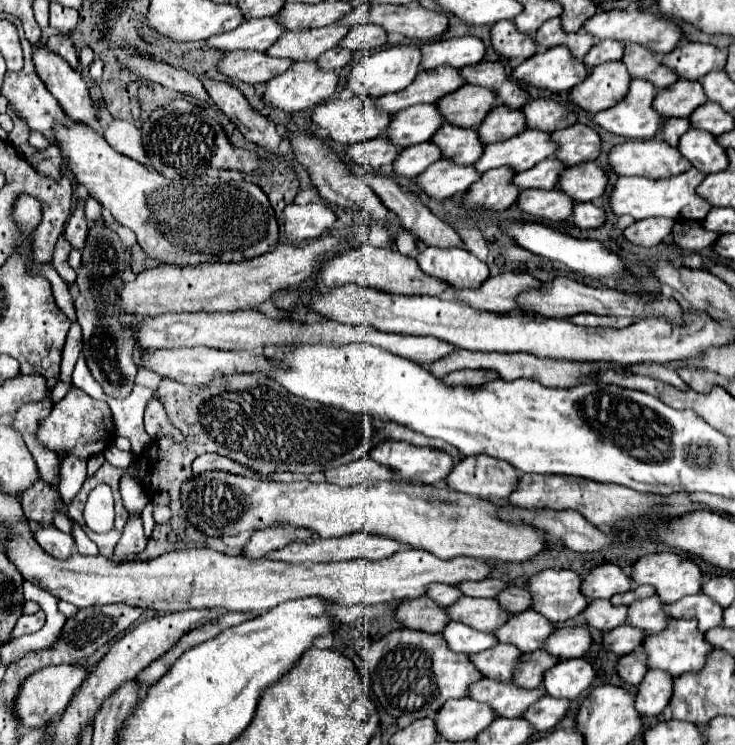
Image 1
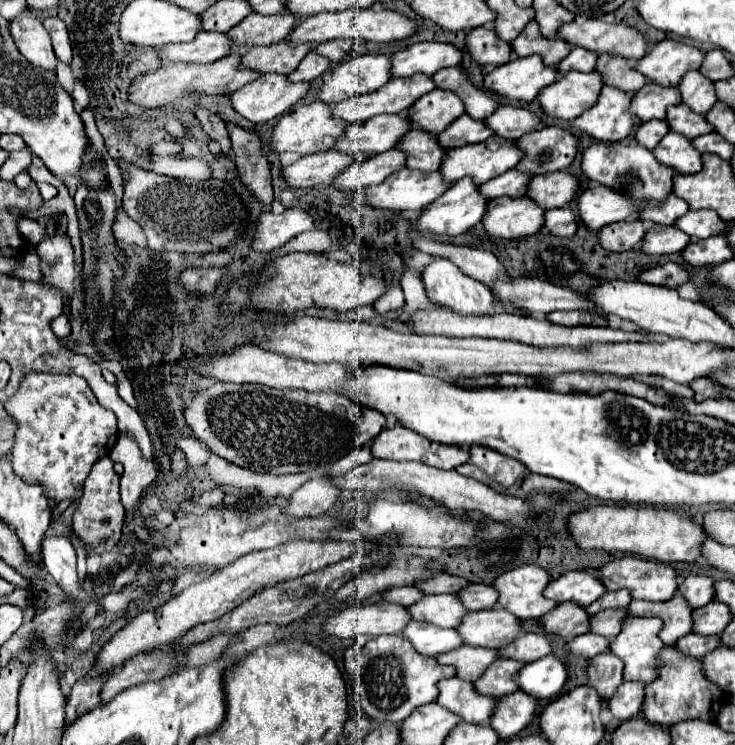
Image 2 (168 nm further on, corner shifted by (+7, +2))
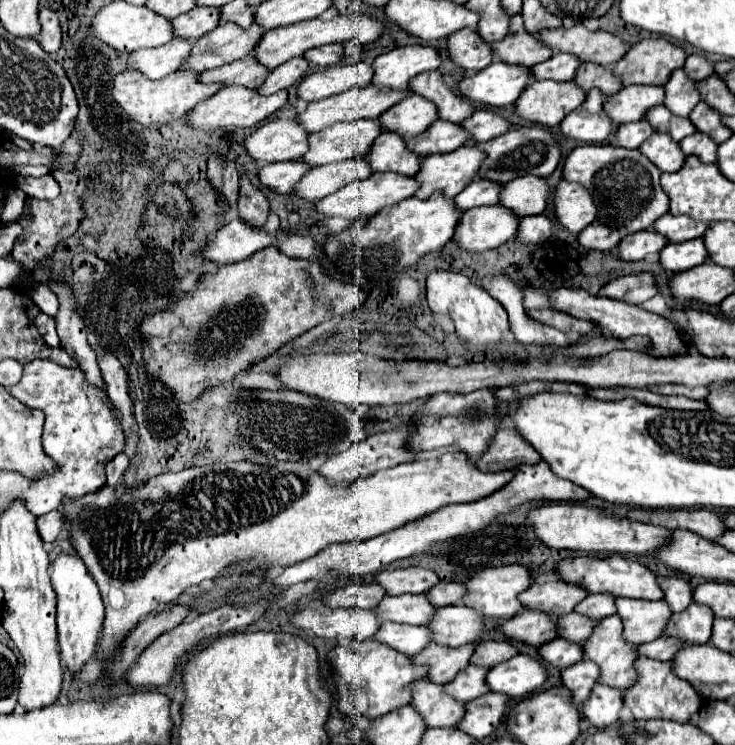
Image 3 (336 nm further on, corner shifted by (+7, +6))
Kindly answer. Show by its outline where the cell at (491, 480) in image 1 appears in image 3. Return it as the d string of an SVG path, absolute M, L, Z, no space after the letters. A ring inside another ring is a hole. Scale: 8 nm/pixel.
M500 427L490 439L488 449L476 461L476 467L486 473L498 473L518 465L536 465L538 461L538 453L534 453L534 449L530 449L530 445L526 445L526 441L514 433L514 429Z

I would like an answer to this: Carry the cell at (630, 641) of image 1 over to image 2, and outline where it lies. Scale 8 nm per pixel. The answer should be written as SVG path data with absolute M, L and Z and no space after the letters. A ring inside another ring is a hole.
M584 633L584 635L578 635L572 641L568 641L566 647L572 655L578 655L582 659L592 659L592 657L608 651L608 645L610 645L610 639L592 635L592 633Z

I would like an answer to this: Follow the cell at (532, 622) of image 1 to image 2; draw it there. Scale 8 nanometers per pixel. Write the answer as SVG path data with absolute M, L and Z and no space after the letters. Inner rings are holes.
M482 609L468 613L456 631L466 645L500 649L520 635L520 621L504 609Z

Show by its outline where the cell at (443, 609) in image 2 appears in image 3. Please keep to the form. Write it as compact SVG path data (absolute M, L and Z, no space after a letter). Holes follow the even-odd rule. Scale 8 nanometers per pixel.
M426 593L422 595L386 595L382 599L382 605L374 609L380 617L380 621L396 621L396 623L408 623L408 625L428 625L434 617L438 607L430 605L430 599Z

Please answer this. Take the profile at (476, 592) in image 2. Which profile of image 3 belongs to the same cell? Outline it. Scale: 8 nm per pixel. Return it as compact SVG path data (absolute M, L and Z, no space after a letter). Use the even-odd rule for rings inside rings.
M438 583L434 589L430 589L428 597L434 605L446 607L446 605L458 605L462 597L466 595L464 583Z

